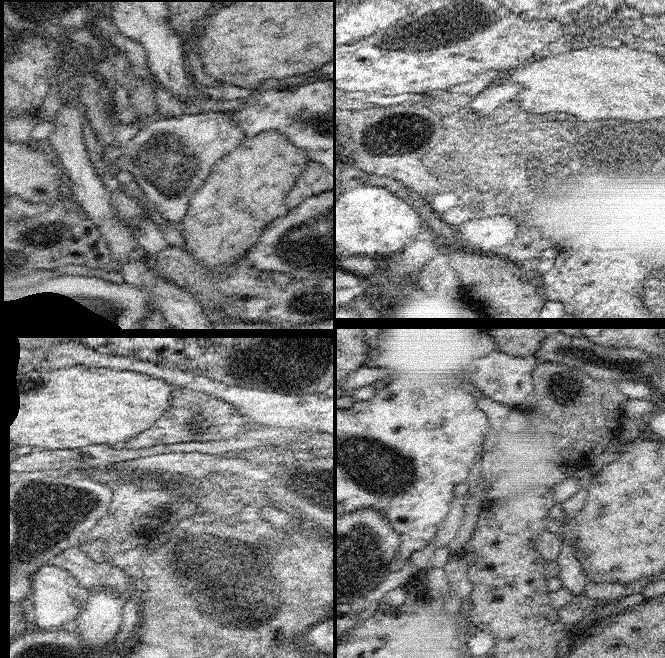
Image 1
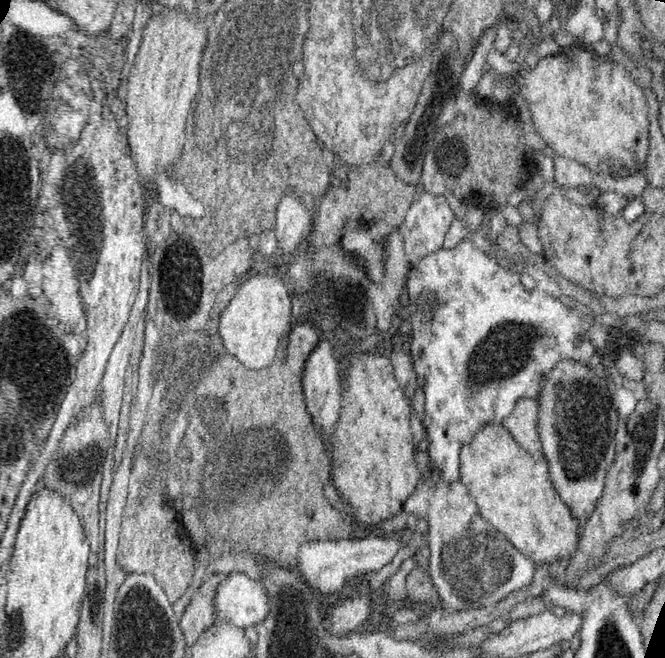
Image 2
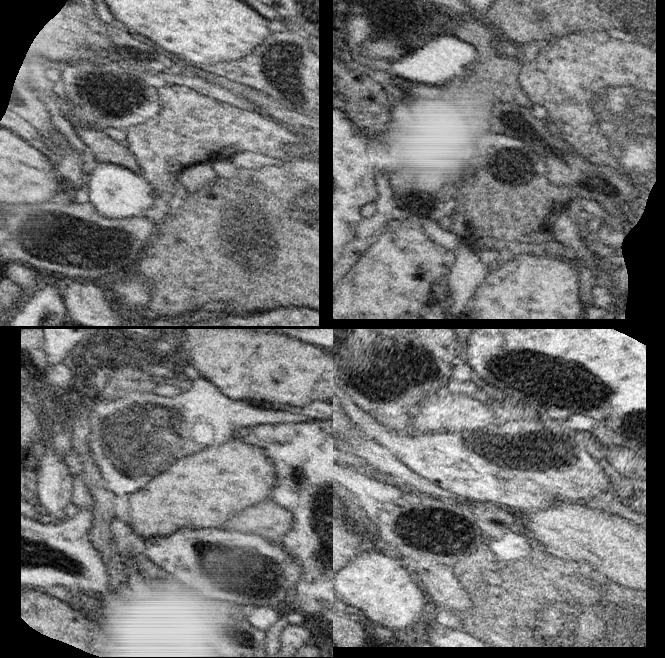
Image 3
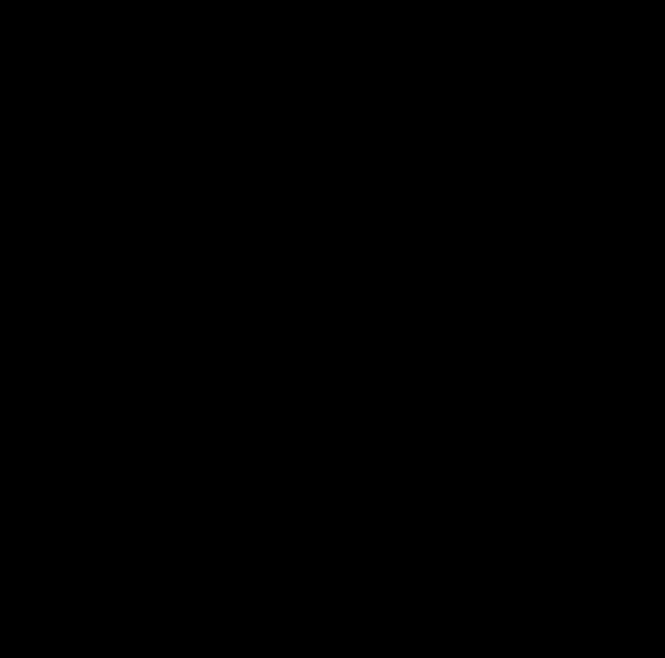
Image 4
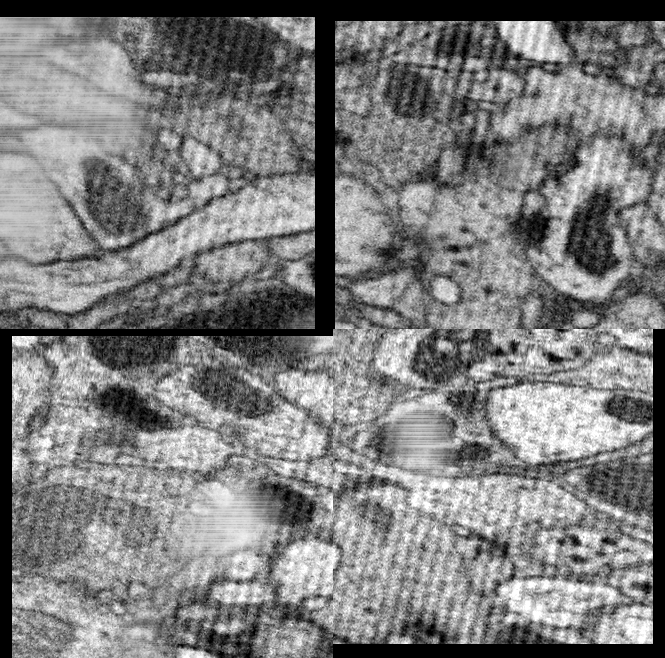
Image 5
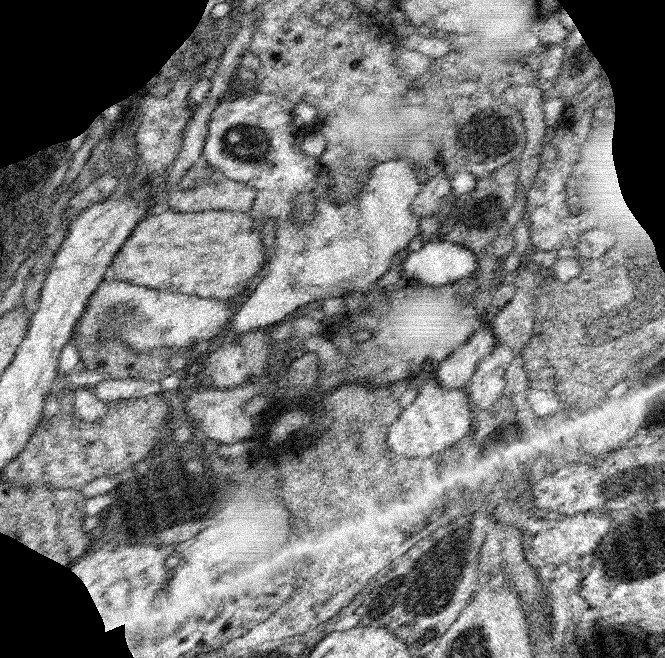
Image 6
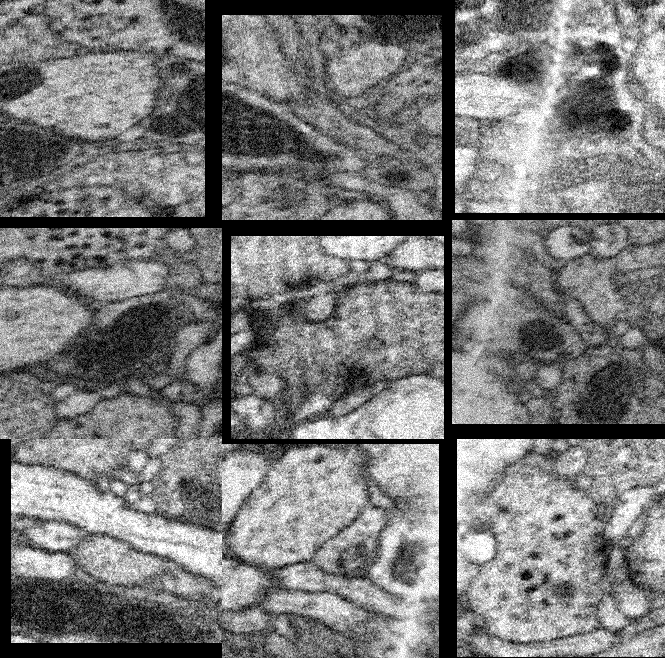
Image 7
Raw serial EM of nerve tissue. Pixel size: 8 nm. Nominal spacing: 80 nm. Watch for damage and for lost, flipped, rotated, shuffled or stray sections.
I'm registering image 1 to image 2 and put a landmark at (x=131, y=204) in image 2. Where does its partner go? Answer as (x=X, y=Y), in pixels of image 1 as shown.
(x=462, y=72)

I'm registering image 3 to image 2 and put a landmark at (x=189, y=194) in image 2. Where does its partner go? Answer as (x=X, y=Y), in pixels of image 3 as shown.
(x=516, y=558)

